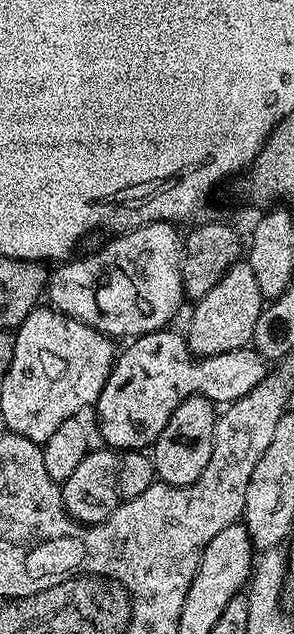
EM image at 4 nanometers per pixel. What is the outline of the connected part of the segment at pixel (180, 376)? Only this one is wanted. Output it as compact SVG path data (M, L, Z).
M173 330L148 332L144 336L135 337L128 349L121 351L112 365L112 373L106 378L106 386L102 386L102 394L94 405L94 413L100 419L100 436L105 445L112 450L148 450L156 443L158 434L170 422L170 414L178 410L178 406L188 396L211 393L211 388L220 380L220 372L228 372L228 397L229 401L242 398L254 390L266 379L270 368L262 355L249 346L230 350L226 354L218 354L207 358L194 358L188 349L188 341Z

